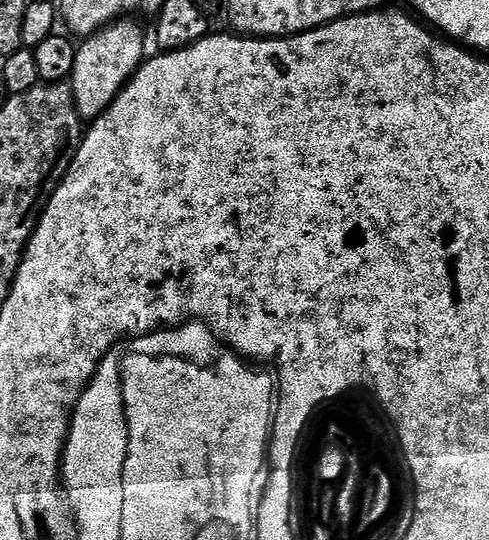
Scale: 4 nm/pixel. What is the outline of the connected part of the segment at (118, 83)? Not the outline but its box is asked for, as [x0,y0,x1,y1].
[70,19,146,121]

